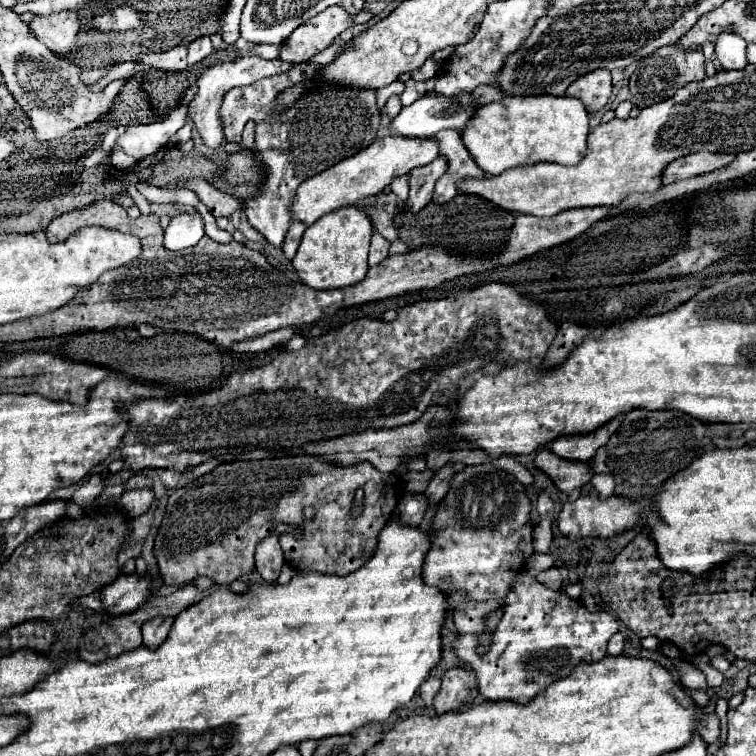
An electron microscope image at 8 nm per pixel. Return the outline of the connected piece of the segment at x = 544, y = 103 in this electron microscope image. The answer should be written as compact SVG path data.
M530 95L504 97L478 109L478 117L462 131L462 141L472 159L488 175L500 175L506 169L528 167L540 161L578 165L588 149L590 115L582 101L574 97Z

